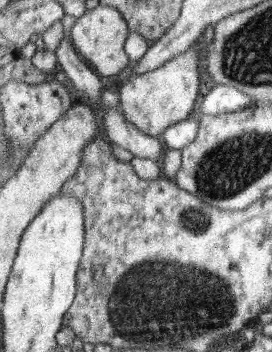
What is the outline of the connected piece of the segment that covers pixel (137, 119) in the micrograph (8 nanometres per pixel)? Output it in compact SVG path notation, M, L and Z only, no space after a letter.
M190 50L157 70L133 76L122 84L119 105L126 118L147 135L160 137L166 129L188 120L200 98L200 56Z

